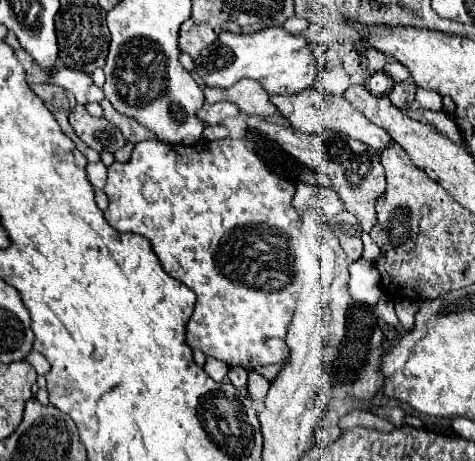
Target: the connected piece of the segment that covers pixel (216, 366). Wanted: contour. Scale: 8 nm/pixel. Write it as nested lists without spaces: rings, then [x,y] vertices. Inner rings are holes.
[[[207,358],[207,362],[205,362],[205,372],[215,380],[215,382],[221,382],[221,380],[225,380],[225,376],[227,376],[227,372],[229,372],[229,366],[223,366],[223,362],[219,362],[217,358]]]

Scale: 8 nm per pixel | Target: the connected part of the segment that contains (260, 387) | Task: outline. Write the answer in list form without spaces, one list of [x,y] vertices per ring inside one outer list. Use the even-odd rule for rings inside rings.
[[[257,372],[249,374],[249,384],[247,384],[249,396],[251,398],[265,398],[267,390],[269,390],[269,380],[265,380],[263,376],[259,376]]]

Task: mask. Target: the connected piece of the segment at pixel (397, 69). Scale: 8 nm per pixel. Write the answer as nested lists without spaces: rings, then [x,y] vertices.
[[[397,60],[387,62],[385,72],[387,72],[395,82],[407,82],[407,80],[409,80],[409,70],[407,70],[401,62],[397,62]]]

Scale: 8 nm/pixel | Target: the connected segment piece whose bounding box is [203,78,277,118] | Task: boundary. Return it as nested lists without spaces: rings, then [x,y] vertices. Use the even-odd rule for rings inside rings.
[[[245,78],[243,82],[237,82],[235,86],[227,88],[227,90],[219,90],[219,88],[203,88],[205,92],[205,100],[209,104],[215,102],[235,102],[239,106],[241,112],[245,114],[257,114],[263,118],[269,118],[277,112],[275,104],[271,104],[269,94],[263,90],[263,86],[259,86],[259,82]]]

